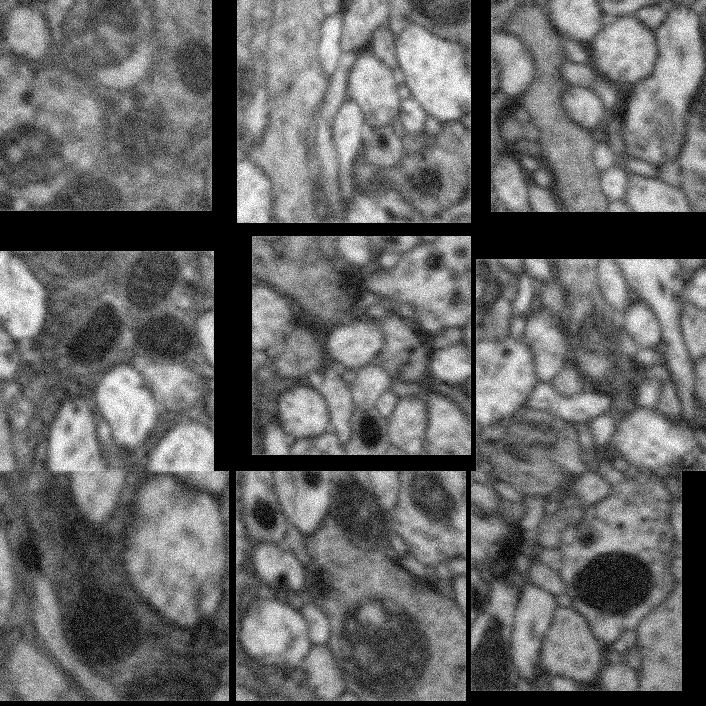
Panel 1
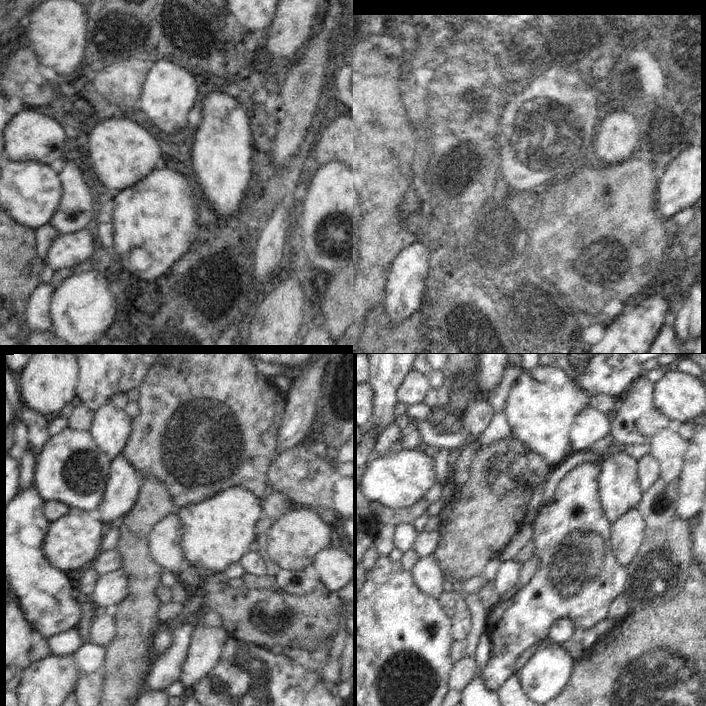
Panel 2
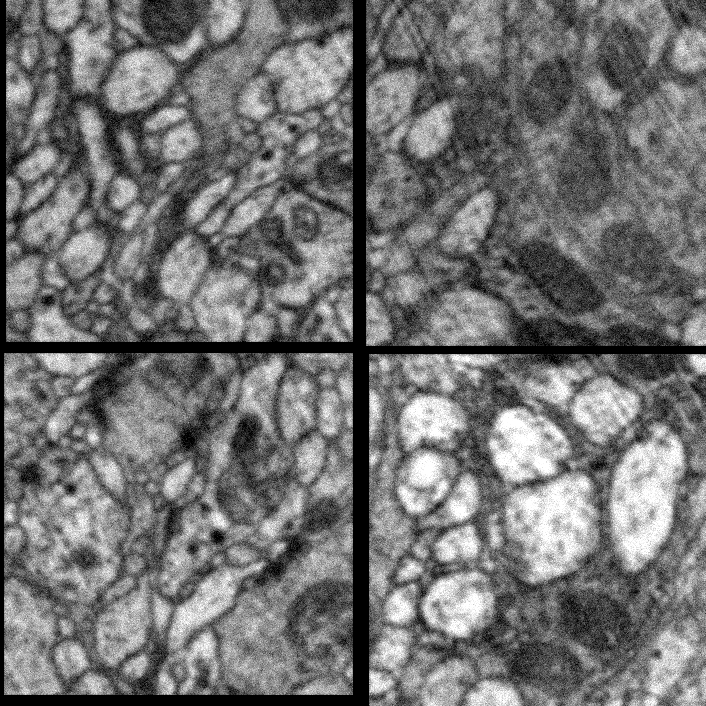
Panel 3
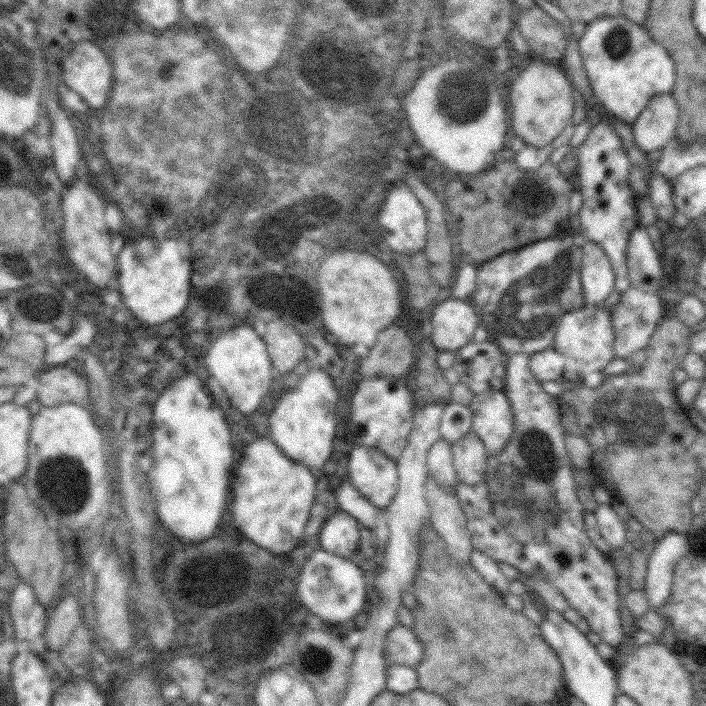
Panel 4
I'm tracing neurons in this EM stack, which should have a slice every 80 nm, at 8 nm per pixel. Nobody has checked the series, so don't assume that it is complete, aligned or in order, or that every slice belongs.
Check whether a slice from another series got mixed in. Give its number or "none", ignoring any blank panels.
none

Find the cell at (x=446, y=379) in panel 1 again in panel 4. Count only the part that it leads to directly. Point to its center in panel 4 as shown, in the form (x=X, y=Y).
(x=545, y=365)

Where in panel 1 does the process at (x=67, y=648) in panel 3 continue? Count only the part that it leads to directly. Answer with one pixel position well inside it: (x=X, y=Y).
(x=616, y=680)

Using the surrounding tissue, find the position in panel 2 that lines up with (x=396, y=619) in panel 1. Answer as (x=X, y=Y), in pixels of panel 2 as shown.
(x=638, y=669)

